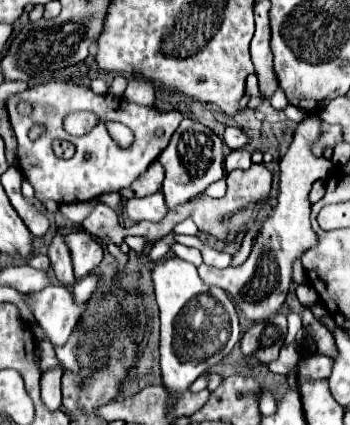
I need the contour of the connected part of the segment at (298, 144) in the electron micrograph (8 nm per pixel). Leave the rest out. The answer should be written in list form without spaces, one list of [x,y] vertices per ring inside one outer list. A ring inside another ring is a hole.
[[[309,115],[305,121],[299,123],[293,143],[279,163],[281,175],[279,175],[277,207],[273,207],[271,215],[265,219],[247,261],[239,267],[227,267],[223,271],[209,267],[205,263],[199,267],[203,269],[203,275],[207,275],[207,283],[223,287],[233,297],[233,301],[239,303],[237,307],[243,311],[243,315],[253,323],[265,321],[271,315],[279,313],[291,285],[291,263],[299,259],[307,249],[317,245],[317,235],[313,233],[309,223],[311,203],[307,195],[311,191],[311,185],[317,179],[327,179],[329,171],[333,169],[333,163],[329,159],[315,157],[311,153],[311,143],[317,141],[321,133],[319,123],[321,119],[315,115]]]

